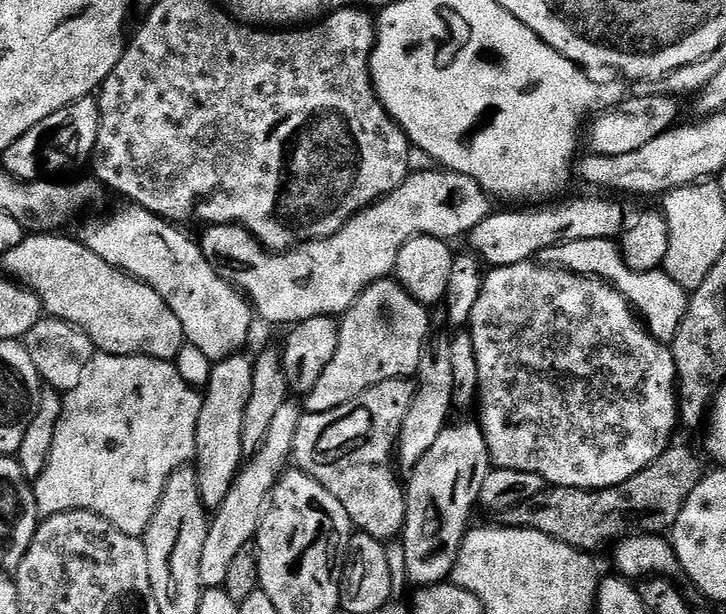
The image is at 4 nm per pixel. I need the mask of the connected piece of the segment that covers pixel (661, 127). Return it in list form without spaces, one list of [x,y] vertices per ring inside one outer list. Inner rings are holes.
[[[653,94],[636,96],[633,100],[625,98],[616,107],[591,117],[586,128],[586,144],[589,144],[592,147],[589,149],[598,156],[630,154],[646,146],[646,142],[654,142],[654,138],[658,138],[677,123],[676,115],[680,112],[679,103],[681,101],[677,97]]]

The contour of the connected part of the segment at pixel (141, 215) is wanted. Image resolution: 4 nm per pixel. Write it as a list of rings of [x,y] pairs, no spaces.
[[[124,207],[128,208],[114,213],[109,220],[104,220],[101,224],[90,225],[85,230],[84,236],[82,235],[83,243],[87,244],[90,250],[94,250],[94,254],[98,254],[98,258],[102,258],[110,266],[122,269],[135,280],[141,280],[143,284],[149,284],[162,298],[162,302],[166,302],[166,306],[174,310],[178,322],[182,322],[185,341],[198,346],[198,350],[202,350],[206,358],[215,362],[237,355],[243,349],[240,347],[247,342],[248,335],[252,332],[254,309],[248,297],[229,280],[220,277],[220,273],[204,256],[199,243],[195,239],[191,240],[180,229],[183,227],[166,221],[152,212],[147,212],[145,208]]]

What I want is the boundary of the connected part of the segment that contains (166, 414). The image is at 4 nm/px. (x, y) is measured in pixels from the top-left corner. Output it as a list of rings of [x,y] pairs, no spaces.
[[[97,351],[93,355],[92,361],[86,366],[85,372],[82,373],[82,382],[78,382],[78,386],[74,386],[74,390],[63,393],[61,418],[54,433],[53,448],[50,450],[45,469],[34,480],[36,501],[41,517],[62,514],[63,512],[93,512],[106,518],[106,522],[110,522],[118,530],[122,530],[122,534],[143,537],[158,510],[158,504],[166,490],[166,482],[170,482],[170,478],[178,469],[191,465],[195,461],[196,431],[203,405],[203,395],[191,384],[185,382],[182,374],[178,374],[173,361],[159,360],[149,356],[115,356]]]

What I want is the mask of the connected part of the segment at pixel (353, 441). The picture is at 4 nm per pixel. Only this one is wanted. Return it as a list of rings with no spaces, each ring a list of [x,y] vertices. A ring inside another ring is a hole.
[[[412,378],[378,382],[378,386],[370,386],[370,390],[334,410],[301,415],[298,434],[294,436],[295,467],[322,482],[342,502],[353,525],[376,540],[391,542],[404,531],[406,488],[396,477],[394,453],[400,442],[402,422],[406,422],[416,397],[416,386],[417,381]]]

